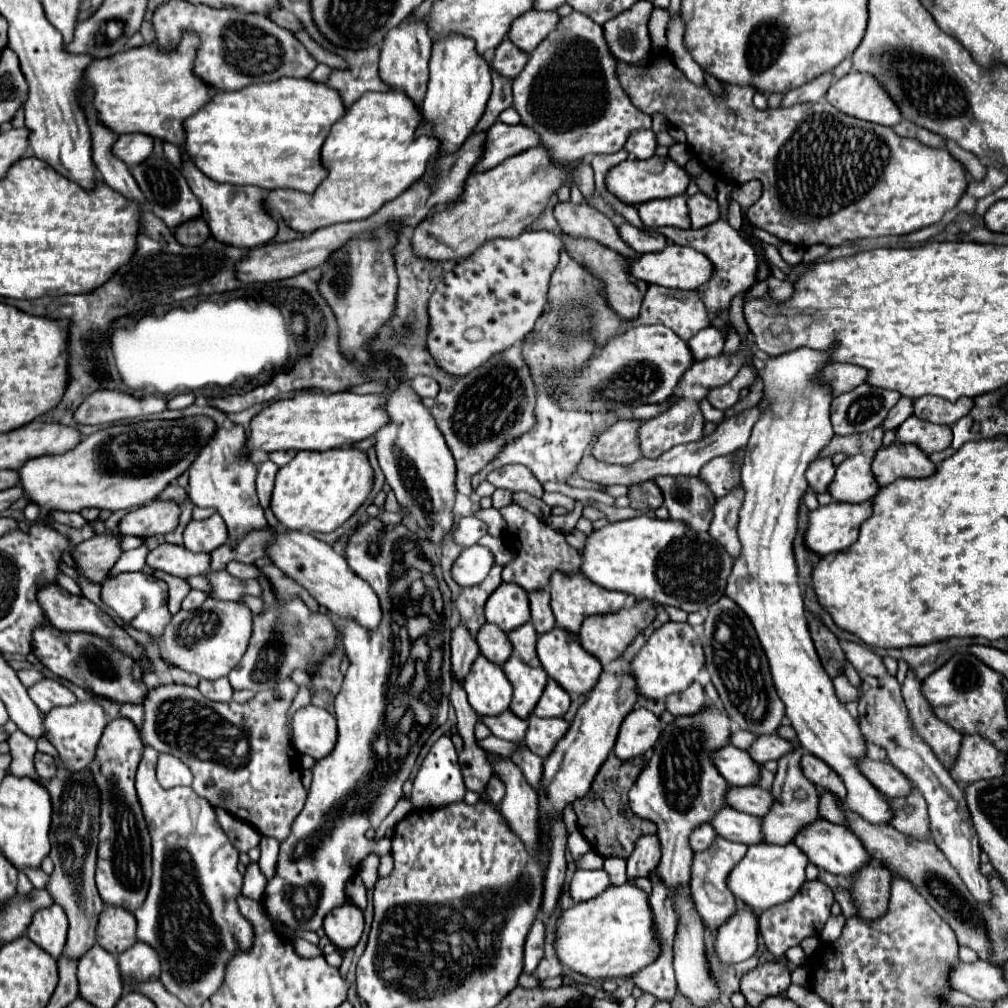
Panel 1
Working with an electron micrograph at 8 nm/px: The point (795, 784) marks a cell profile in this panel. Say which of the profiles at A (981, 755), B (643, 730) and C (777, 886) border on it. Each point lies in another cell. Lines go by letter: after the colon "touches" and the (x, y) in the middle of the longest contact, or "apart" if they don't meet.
A: apart
B: apart
C: touches (777, 844)

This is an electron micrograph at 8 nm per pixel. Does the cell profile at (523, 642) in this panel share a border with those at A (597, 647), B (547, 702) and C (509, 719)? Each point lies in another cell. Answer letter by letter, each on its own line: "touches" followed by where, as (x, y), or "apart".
A: apart
B: apart
C: apart

